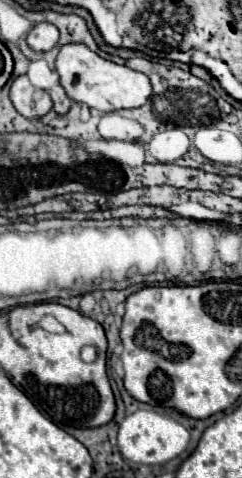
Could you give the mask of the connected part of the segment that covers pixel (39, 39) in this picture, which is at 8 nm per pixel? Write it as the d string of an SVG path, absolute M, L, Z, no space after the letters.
M39 22L33 26L33 30L27 36L27 44L37 50L37 52L45 52L51 50L59 40L59 30L55 24L51 22Z

